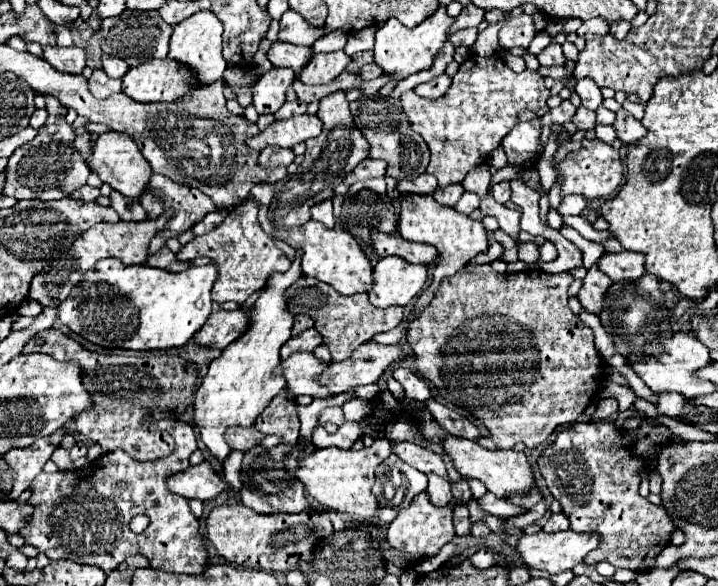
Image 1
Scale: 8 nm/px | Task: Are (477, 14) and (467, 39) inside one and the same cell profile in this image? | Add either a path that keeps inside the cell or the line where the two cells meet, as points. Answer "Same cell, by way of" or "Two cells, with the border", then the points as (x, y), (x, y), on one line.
Two cells, with the border (449, 36), (453, 35), (454, 33), (457, 33), (458, 31), (461, 31), (462, 29), (478, 28)

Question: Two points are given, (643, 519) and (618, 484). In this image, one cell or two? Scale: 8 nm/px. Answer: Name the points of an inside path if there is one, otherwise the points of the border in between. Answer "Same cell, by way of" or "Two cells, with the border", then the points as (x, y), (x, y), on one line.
Same cell, by way of (638, 505), (627, 499)

